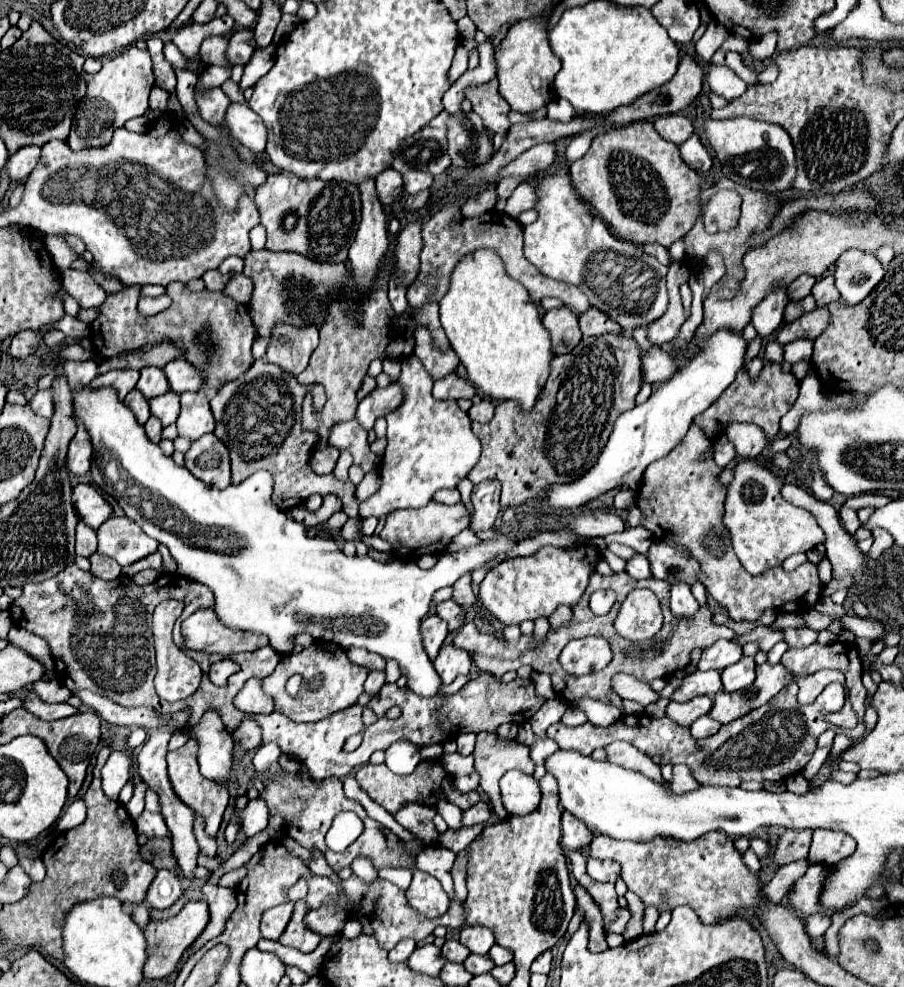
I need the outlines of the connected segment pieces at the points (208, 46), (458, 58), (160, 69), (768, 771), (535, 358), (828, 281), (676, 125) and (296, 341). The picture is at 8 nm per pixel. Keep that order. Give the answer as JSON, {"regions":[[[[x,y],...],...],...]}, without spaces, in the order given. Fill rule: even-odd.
{"regions":[[[[209,37],[209,39],[205,39],[203,45],[201,45],[201,57],[203,57],[205,65],[229,65],[227,59],[225,59],[227,43],[229,41],[225,41],[223,37]]],[[[474,38],[461,40],[449,71],[449,80],[451,83],[454,83],[468,69],[469,53],[474,48],[477,48],[477,46]]],[[[163,55],[153,57],[153,71],[155,71],[155,85],[173,93],[175,91],[175,73],[171,71],[171,63],[163,59]]],[[[791,683],[787,689],[779,691],[775,699],[723,725],[719,733],[707,739],[693,739],[689,727],[675,725],[669,717],[655,719],[647,713],[623,715],[609,727],[597,727],[591,723],[565,727],[561,723],[555,723],[547,729],[547,735],[561,749],[577,749],[583,751],[583,755],[591,755],[597,747],[607,747],[615,739],[627,741],[635,747],[641,747],[641,751],[649,755],[657,765],[685,763],[701,785],[739,787],[741,781],[785,781],[787,777],[801,773],[813,757],[813,751],[817,749],[817,737],[825,729],[829,729],[829,725],[823,719],[817,719],[817,709],[801,707],[797,703],[797,683]]],[[[478,249],[471,255],[465,255],[455,265],[449,281],[449,291],[439,301],[439,317],[453,351],[467,369],[467,375],[475,383],[475,387],[483,389],[483,393],[493,399],[515,399],[523,409],[531,409],[535,405],[549,377],[549,361],[553,357],[549,333],[545,331],[537,305],[529,299],[527,289],[507,275],[503,261],[495,251]]],[[[831,273],[827,277],[817,279],[817,283],[813,287],[813,295],[817,299],[817,307],[825,307],[825,305],[829,305],[833,301],[839,301],[841,295],[839,295],[839,291],[835,287],[835,279],[833,279]]],[[[663,115],[663,117],[657,117],[653,125],[655,125],[655,131],[663,139],[667,139],[675,145],[685,143],[693,135],[693,125],[683,115]]],[[[277,323],[273,329],[271,341],[267,345],[267,359],[279,365],[283,371],[291,375],[299,375],[319,343],[319,333],[315,323],[303,327],[293,327],[289,323]]]]}

